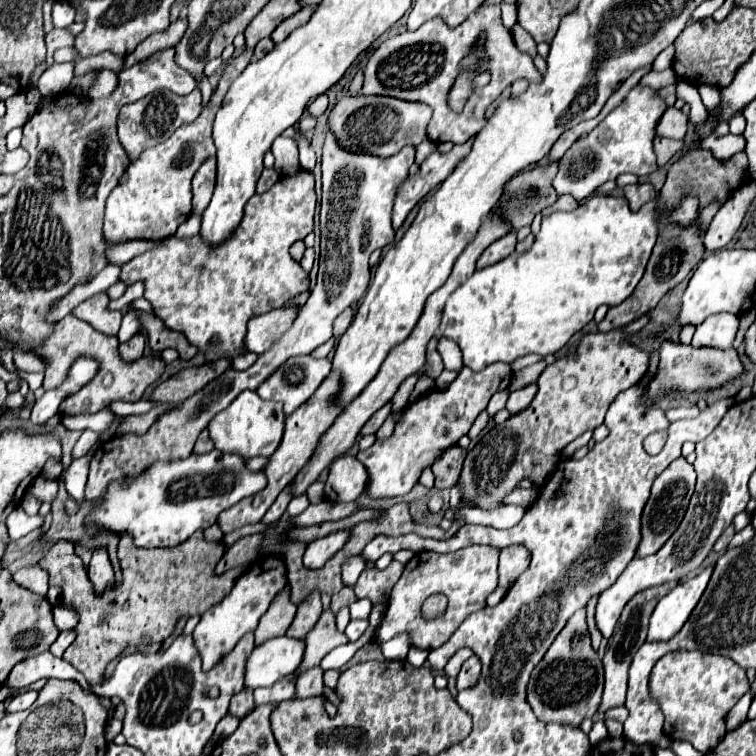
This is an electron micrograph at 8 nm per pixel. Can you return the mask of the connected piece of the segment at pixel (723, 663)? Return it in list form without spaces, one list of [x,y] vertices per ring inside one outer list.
[[[675,651],[665,655],[653,667],[651,695],[659,701],[665,715],[663,731],[671,739],[689,741],[703,755],[715,749],[725,737],[725,717],[731,707],[749,689],[745,671],[735,661],[721,655],[707,655],[701,651]]]

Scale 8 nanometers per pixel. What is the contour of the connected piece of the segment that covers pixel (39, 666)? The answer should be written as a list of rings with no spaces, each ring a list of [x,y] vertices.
[[[45,651],[45,653],[41,653],[41,655],[35,655],[35,657],[31,657],[31,659],[25,659],[25,661],[17,663],[17,665],[11,669],[11,673],[9,673],[5,685],[15,687],[15,689],[21,689],[21,687],[27,687],[27,685],[31,685],[31,683],[43,679],[43,677],[73,679],[73,681],[79,681],[79,685],[81,685],[85,691],[89,691],[89,684],[87,684],[84,676],[79,673],[77,669],[73,669],[71,663],[67,663],[67,661],[63,661],[63,659],[55,657],[55,655],[51,655],[49,651]]]

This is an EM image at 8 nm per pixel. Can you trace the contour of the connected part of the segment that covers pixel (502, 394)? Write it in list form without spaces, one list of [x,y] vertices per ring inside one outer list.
[[[497,391],[497,393],[491,397],[489,405],[487,405],[487,413],[493,417],[497,411],[501,411],[501,409],[505,407],[507,397],[509,397],[509,391]]]

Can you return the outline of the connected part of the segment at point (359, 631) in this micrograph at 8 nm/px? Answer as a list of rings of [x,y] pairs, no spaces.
[[[351,620],[345,629],[345,634],[349,638],[349,641],[355,642],[363,635],[368,626],[367,620]]]

